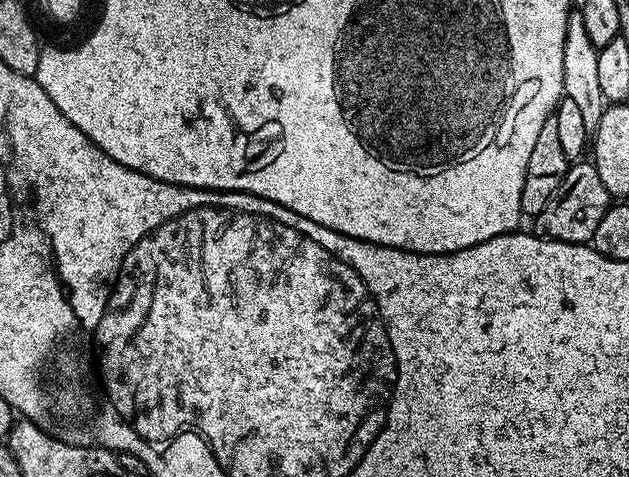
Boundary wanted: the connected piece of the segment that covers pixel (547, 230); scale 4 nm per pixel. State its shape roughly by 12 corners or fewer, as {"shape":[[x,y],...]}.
{"shape":[[575,162],[533,234],[589,244],[612,197],[595,164]]}

